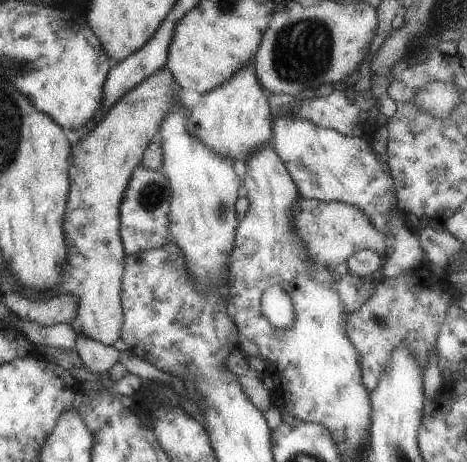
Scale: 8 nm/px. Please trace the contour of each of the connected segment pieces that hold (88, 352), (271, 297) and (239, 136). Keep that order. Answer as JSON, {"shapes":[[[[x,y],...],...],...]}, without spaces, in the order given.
{"shapes":[[[[77,335],[75,350],[80,355],[82,364],[93,373],[109,371],[120,360],[121,346],[106,346],[97,340]]],[[[279,286],[268,287],[261,296],[261,313],[272,326],[285,329],[292,326],[295,311],[290,295]]],[[[252,64],[237,70],[226,82],[201,95],[187,116],[187,129],[217,155],[246,160],[254,151],[270,144],[273,112],[258,82]]]]}

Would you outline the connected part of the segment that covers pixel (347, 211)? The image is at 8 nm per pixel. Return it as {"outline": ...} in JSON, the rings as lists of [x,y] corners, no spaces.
{"outline":[[[300,198],[293,207],[293,225],[304,241],[308,256],[316,263],[333,269],[341,262],[347,261],[360,249],[372,249],[385,258],[391,244],[387,236],[379,231],[370,217],[353,204],[340,201],[319,201]]]}

